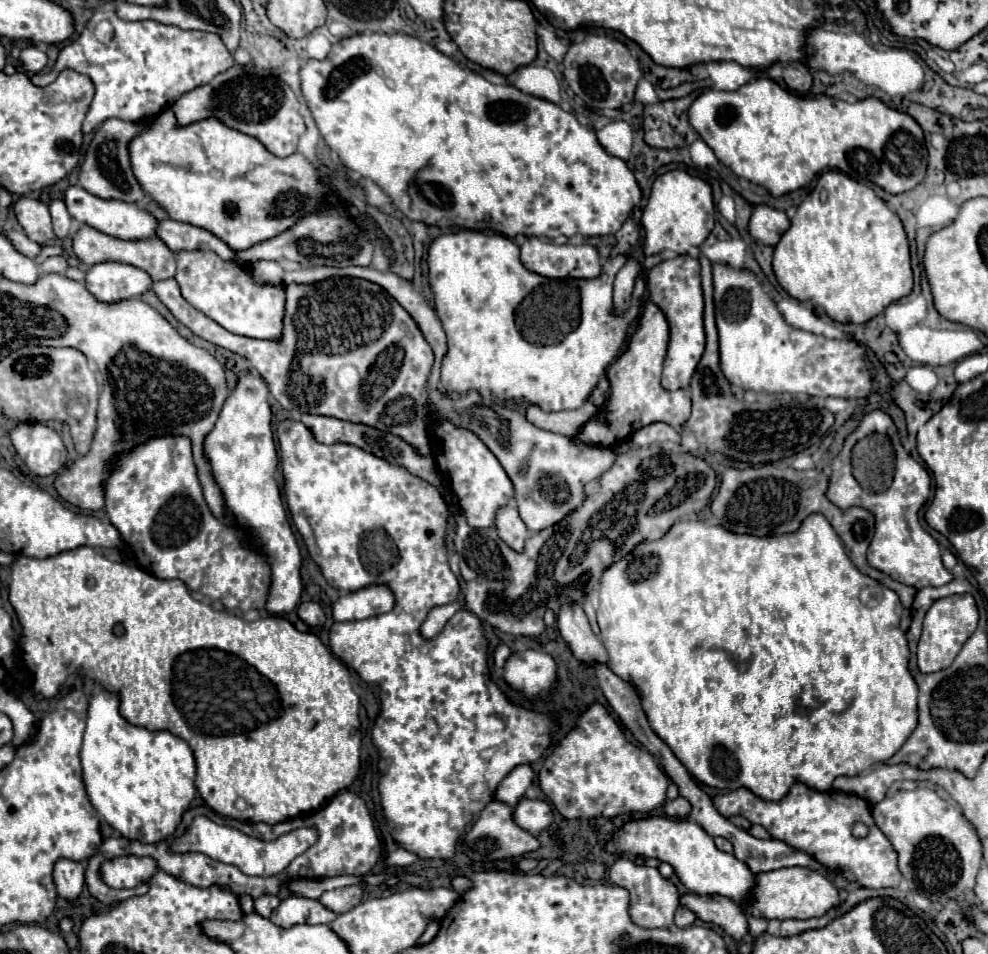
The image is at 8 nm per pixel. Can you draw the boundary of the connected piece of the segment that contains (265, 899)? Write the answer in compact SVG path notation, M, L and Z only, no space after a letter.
M266 894L266 896L260 896L260 898L254 902L254 908L256 908L256 912L258 912L260 916L268 918L270 912L272 912L278 904L280 904L280 898L278 898L278 896L274 896L274 894Z

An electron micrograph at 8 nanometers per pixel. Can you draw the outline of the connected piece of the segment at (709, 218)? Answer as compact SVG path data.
M672 170L656 178L652 194L642 212L640 226L644 228L646 256L672 251L686 254L692 246L700 246L716 224L716 210L712 200L712 186L684 170Z

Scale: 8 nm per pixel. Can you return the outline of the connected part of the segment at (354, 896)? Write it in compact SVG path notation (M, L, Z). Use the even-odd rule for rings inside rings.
M344 886L344 888L334 888L324 892L320 898L320 904L330 908L336 914L348 912L350 908L358 906L362 900L362 888L360 886Z

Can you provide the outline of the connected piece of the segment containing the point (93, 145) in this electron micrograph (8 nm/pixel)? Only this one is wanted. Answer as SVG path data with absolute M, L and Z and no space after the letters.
M118 118L106 120L94 132L94 138L86 150L86 156L84 156L84 162L80 166L80 174L78 174L78 184L86 192L90 192L98 198L104 198L104 200L122 200L122 202L130 202L130 204L140 202L144 198L144 190L140 188L138 180L132 174L130 156L128 156L128 142L136 134L140 134L144 130L144 126L146 124L142 124L142 122L130 124L130 122L124 122Z

